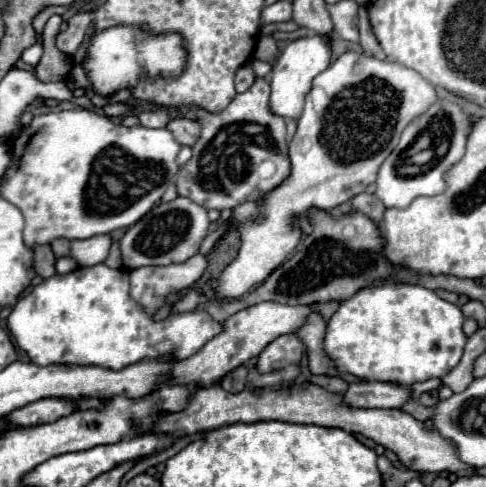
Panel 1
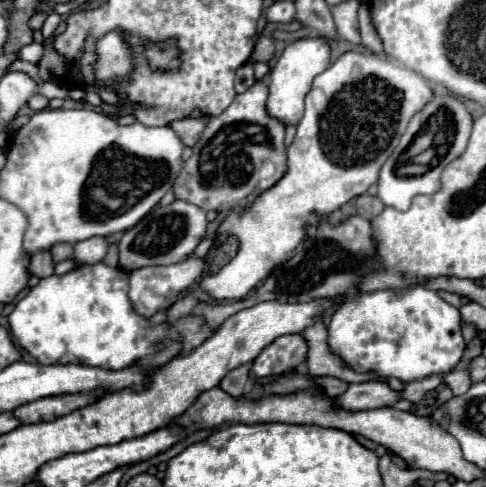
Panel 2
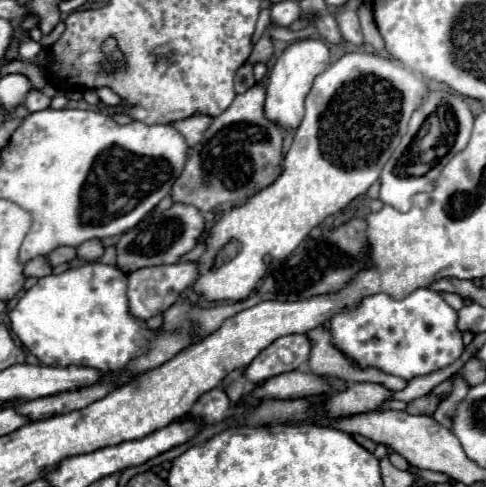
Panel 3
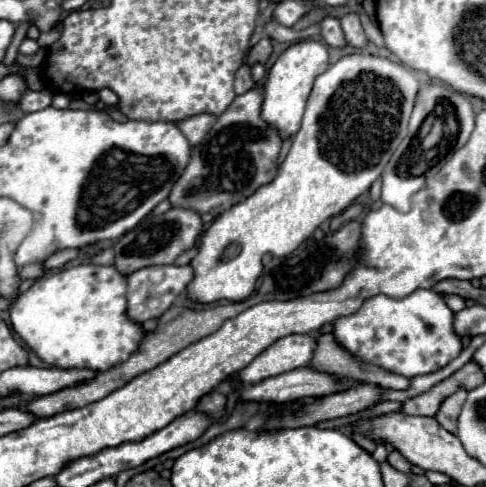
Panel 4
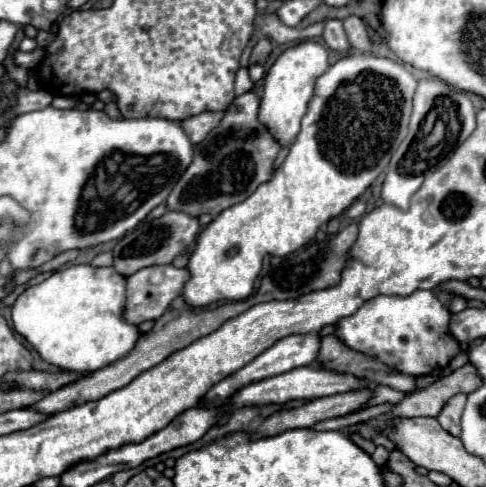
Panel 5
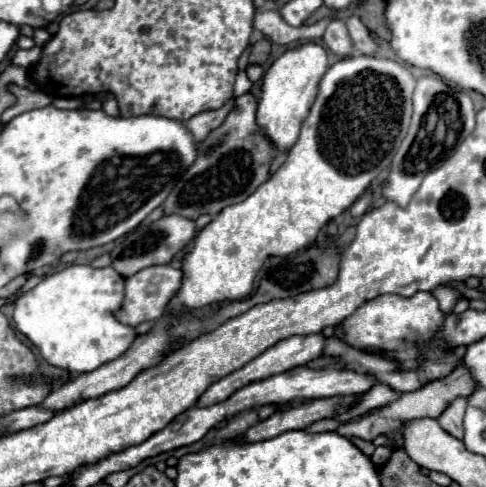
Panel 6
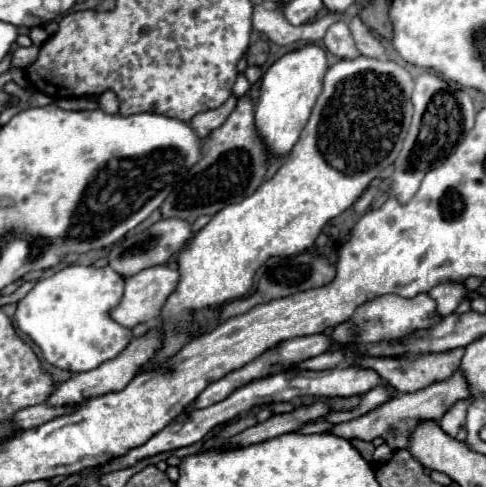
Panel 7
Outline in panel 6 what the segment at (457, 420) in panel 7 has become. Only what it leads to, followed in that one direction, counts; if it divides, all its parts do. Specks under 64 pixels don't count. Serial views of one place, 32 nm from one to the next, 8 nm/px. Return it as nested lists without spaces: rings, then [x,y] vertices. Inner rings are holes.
[[[458,396],[454,398],[448,408],[438,416],[440,426],[452,434],[454,438],[462,438],[464,436],[464,428],[462,428],[462,418],[464,418],[464,408],[466,408],[466,398]]]

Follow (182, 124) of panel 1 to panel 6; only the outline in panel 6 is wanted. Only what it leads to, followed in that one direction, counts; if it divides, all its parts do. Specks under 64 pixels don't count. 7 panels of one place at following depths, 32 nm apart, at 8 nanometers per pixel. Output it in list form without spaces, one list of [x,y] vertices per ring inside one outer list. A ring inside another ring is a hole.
[[[230,100],[230,102],[228,102],[224,108],[220,108],[220,110],[200,112],[200,114],[192,116],[190,120],[186,120],[184,126],[194,134],[194,140],[200,142],[200,140],[204,140],[204,138],[208,136],[208,132],[210,132],[212,128],[218,128],[218,126],[222,124],[224,116],[232,110],[232,104],[234,104],[234,100]]]

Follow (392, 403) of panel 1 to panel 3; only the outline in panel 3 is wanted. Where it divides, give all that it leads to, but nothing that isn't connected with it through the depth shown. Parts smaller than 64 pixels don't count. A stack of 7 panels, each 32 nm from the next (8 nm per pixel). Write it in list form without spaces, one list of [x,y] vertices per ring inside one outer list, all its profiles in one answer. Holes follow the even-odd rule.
[[[350,384],[348,390],[330,396],[324,400],[324,414],[344,416],[344,414],[360,414],[380,408],[384,402],[392,400],[392,392],[382,384]]]

